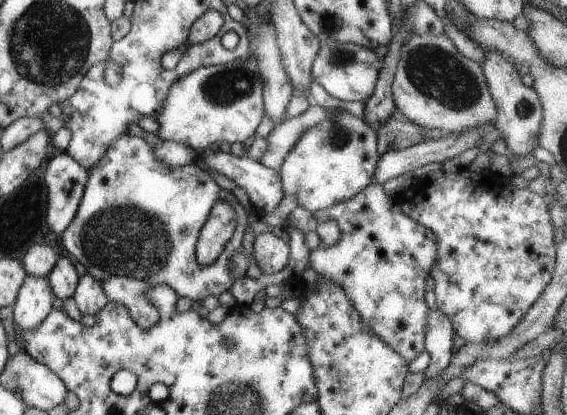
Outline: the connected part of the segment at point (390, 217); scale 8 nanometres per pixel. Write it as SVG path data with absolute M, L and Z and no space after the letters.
M371 183L349 200L322 211L315 211L312 218L315 225L335 221L340 228L340 239L332 247L311 251L310 266L320 276L326 276L336 282L347 293L356 311L372 331L410 363L424 351L427 317L430 311L425 302L425 284L437 256L436 234L403 214L398 199L389 197L383 190L383 185L375 183Z

